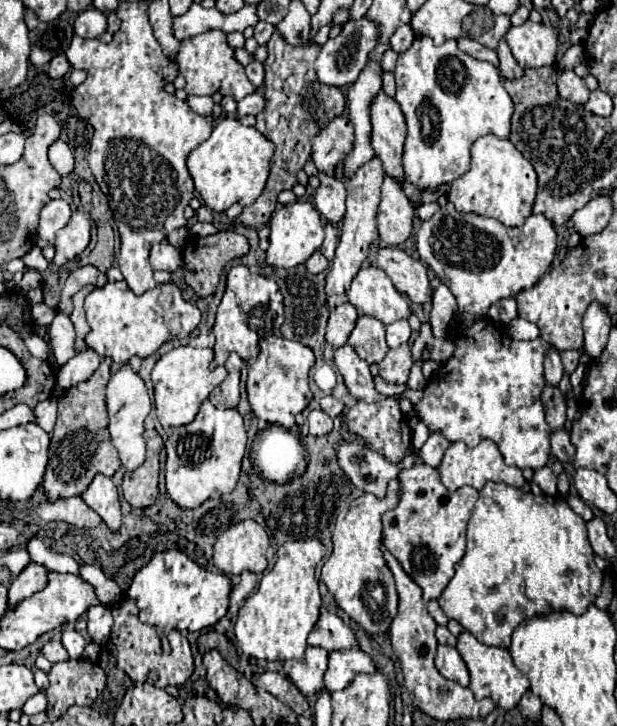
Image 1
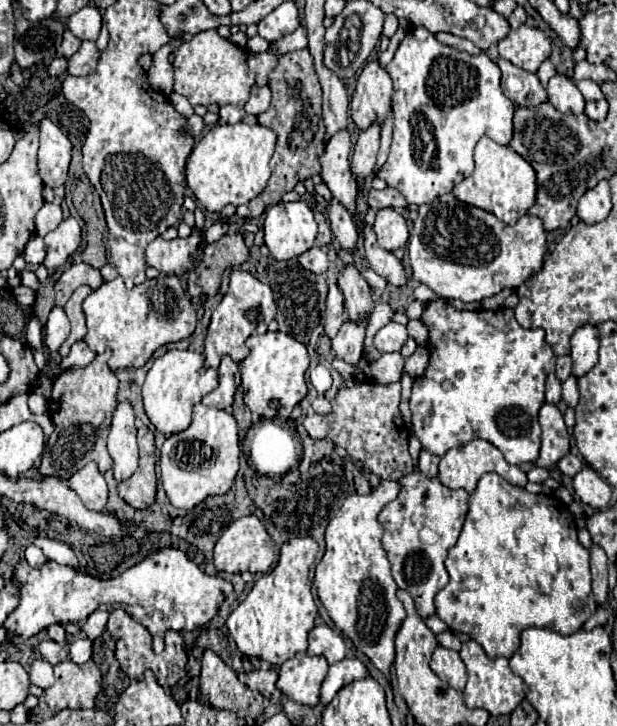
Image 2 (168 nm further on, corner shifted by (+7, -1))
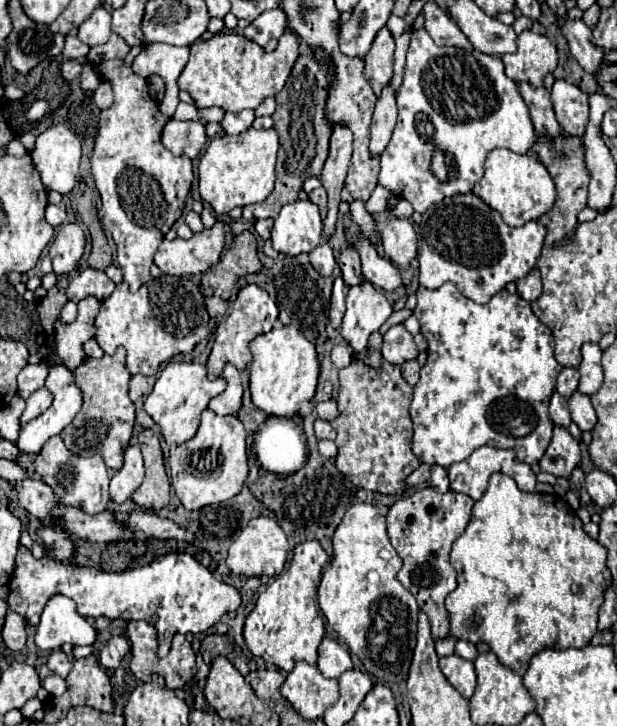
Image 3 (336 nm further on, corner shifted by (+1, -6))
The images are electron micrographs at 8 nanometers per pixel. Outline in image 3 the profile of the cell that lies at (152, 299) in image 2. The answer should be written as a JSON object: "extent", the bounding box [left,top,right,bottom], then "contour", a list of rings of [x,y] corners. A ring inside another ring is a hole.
{"extent":[95,275,209,375],"contour":[[[161,275],[145,283],[137,293],[131,293],[127,283],[121,283],[113,295],[101,303],[101,311],[95,319],[95,339],[107,355],[113,355],[117,347],[125,347],[131,375],[155,375],[161,363],[173,355],[191,353],[207,337],[209,313],[203,299],[199,287],[187,277]]]}

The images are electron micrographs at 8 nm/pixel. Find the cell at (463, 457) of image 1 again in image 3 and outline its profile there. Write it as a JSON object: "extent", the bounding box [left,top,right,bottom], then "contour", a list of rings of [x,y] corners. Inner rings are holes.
{"extent":[449,447,537,499],"contour":[[[479,447],[475,449],[465,461],[461,463],[453,463],[449,467],[449,479],[451,479],[451,489],[455,493],[463,493],[463,495],[469,495],[471,499],[479,499],[485,489],[487,489],[487,479],[491,473],[505,473],[509,477],[513,477],[517,481],[517,485],[523,489],[523,491],[529,491],[533,493],[535,491],[535,485],[537,485],[537,479],[535,479],[535,473],[531,471],[531,467],[527,463],[521,463],[515,459],[515,451],[513,449],[495,449],[495,447]]]}

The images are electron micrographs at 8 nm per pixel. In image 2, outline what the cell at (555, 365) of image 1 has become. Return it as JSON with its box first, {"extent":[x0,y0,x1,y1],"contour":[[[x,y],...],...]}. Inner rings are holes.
{"extent":[545,374,561,404],"contour":[[[549,374],[545,380],[545,400],[553,404],[561,400],[561,380],[555,374]]]}

